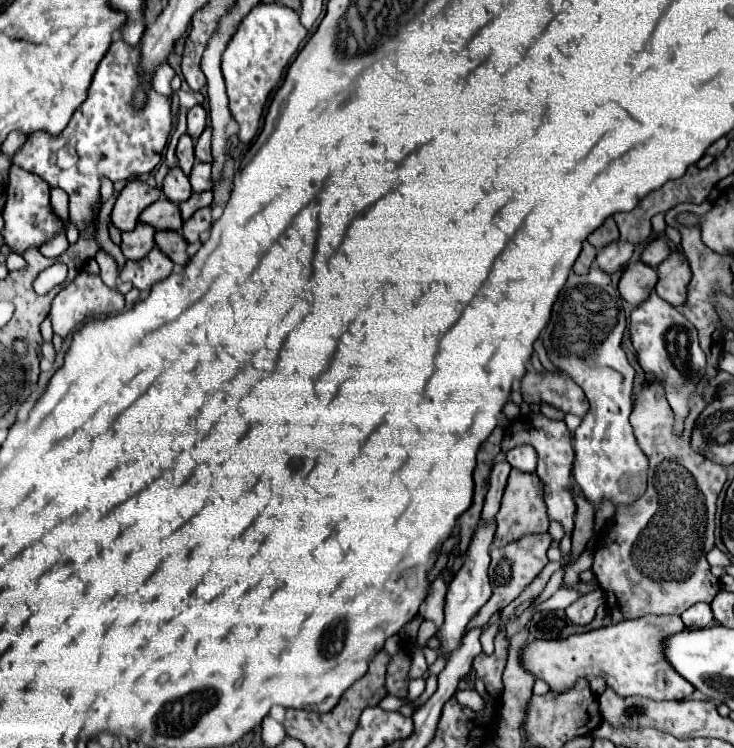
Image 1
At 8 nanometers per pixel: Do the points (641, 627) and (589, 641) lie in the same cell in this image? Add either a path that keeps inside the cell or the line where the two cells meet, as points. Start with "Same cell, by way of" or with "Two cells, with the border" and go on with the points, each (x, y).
Same cell, by way of (621, 641)

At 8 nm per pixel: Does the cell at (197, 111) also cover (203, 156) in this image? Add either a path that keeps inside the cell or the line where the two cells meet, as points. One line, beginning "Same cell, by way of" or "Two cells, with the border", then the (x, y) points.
Two cells, with the border (195, 141), (198, 141), (200, 134), (202, 134), (204, 128), (206, 128), (208, 124)

